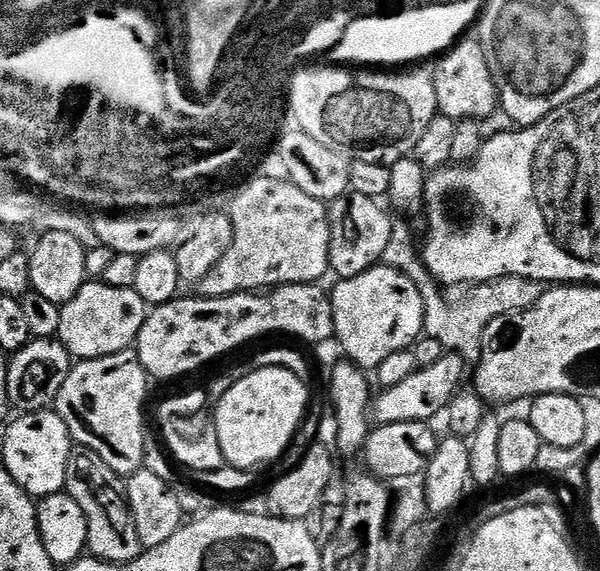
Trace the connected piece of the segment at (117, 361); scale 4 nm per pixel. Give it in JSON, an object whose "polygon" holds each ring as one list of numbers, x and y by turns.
{"polygon":[[129,350,110,354,106,358,81,360,73,363,66,382,62,382,62,390,58,390,58,398,54,410,66,422,73,441,81,448,94,450,110,470,114,470,121,478,133,476,145,467,144,460,144,399,148,396,150,377,140,364,135,351]]}

